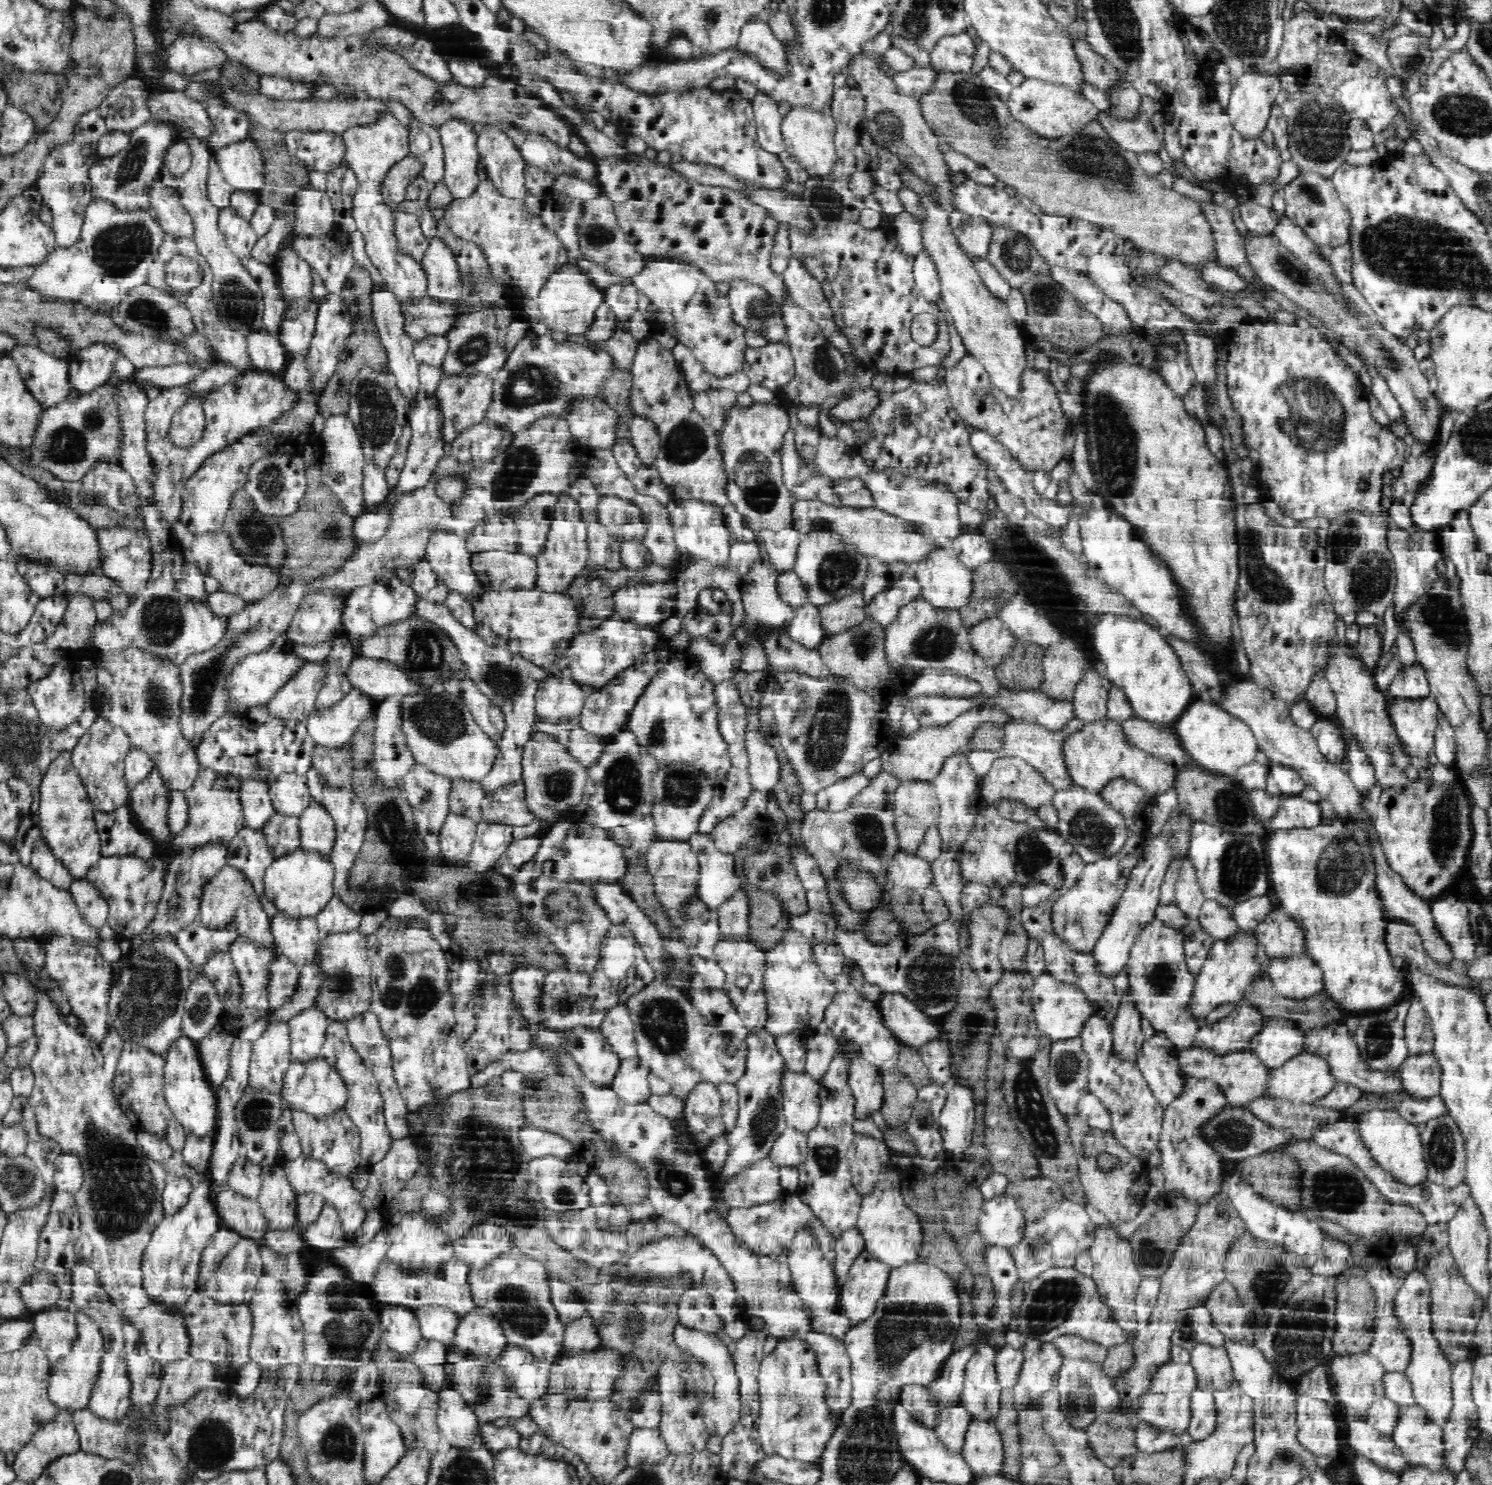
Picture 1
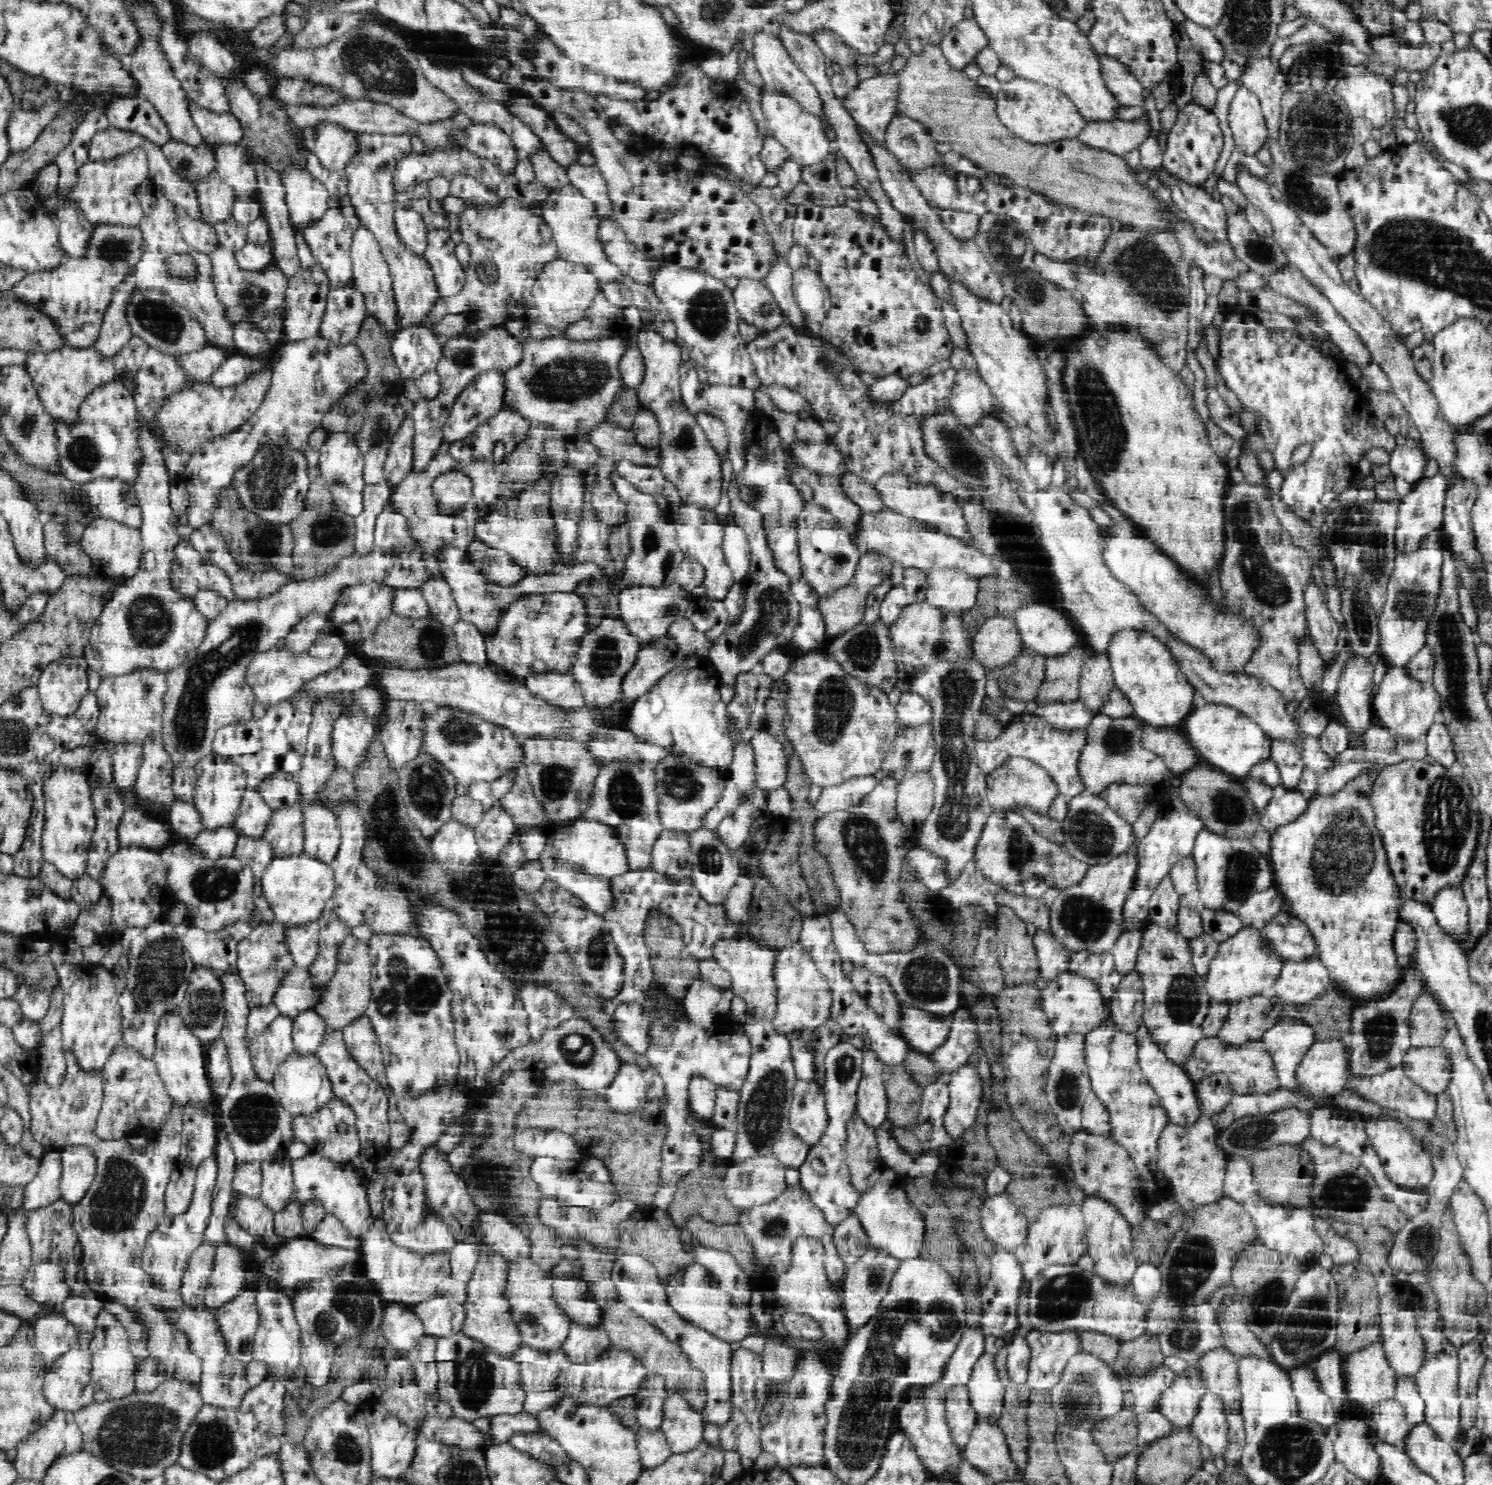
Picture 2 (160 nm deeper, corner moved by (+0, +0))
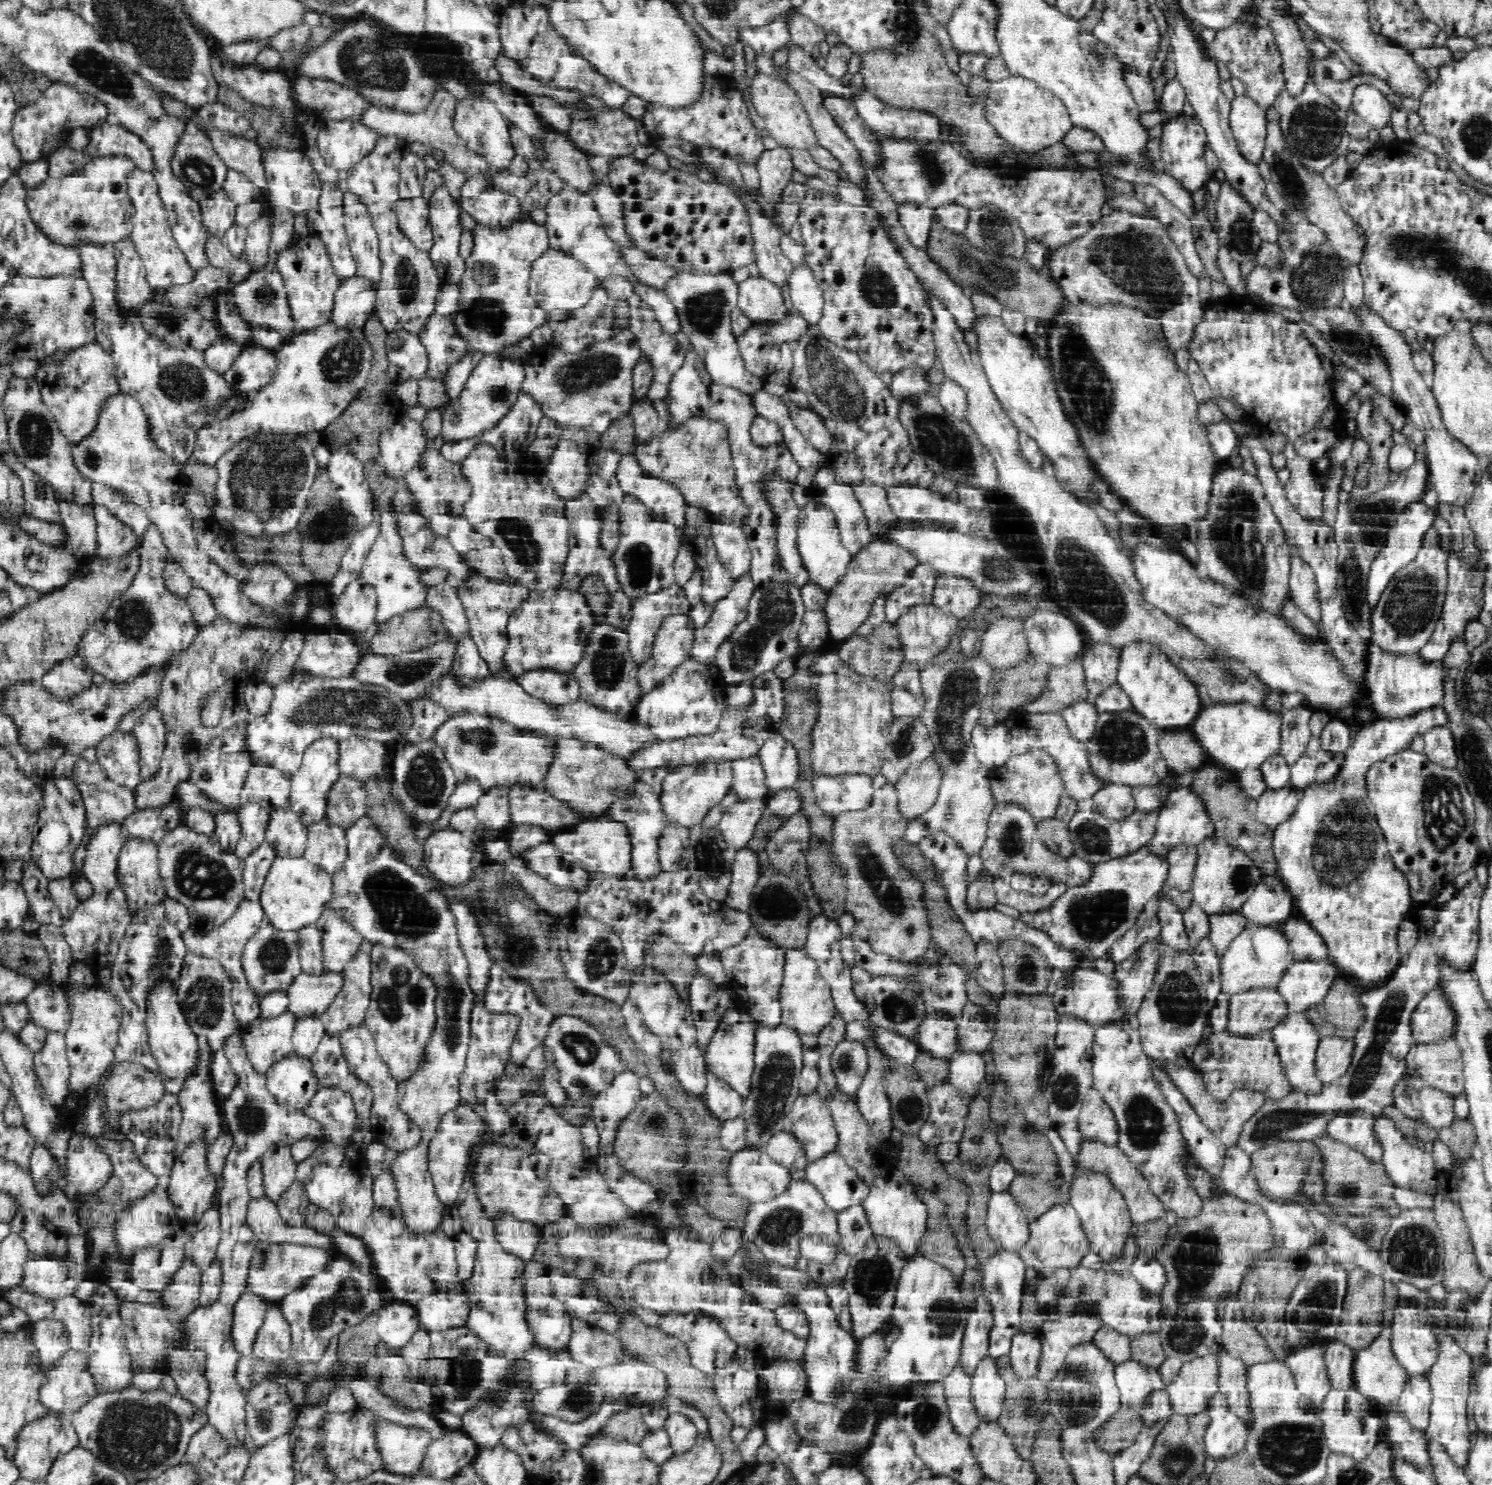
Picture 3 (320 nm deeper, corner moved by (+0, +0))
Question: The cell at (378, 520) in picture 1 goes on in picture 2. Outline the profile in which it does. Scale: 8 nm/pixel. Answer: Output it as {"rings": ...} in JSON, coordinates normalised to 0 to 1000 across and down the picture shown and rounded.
{"rings":[[[261,342],[256,344],[251,350],[251,367],[260,372],[273,365],[275,365],[275,357],[272,349]]]}

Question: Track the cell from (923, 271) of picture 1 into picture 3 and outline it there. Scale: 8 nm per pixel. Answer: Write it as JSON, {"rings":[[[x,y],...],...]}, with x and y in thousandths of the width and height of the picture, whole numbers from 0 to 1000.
{"rings":[[[606,136],[602,137],[602,143],[611,165],[621,169],[623,167],[623,155],[627,147],[625,141]]]}

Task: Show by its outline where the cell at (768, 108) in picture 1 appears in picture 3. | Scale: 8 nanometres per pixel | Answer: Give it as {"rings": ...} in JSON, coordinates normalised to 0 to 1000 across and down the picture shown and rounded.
{"rings":[[[525,99],[513,100],[506,111],[509,118],[509,130],[517,137],[522,137],[523,128],[531,120],[532,110],[529,101]]]}

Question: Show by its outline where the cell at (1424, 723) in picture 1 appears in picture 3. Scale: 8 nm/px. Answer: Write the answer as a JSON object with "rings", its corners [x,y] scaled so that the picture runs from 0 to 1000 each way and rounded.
{"rings":[[[919,433],[917,436],[917,450],[915,461],[918,465],[921,481],[924,484],[940,484],[949,482],[954,478],[967,475],[967,455],[966,446],[957,447],[951,440],[934,442]]]}

